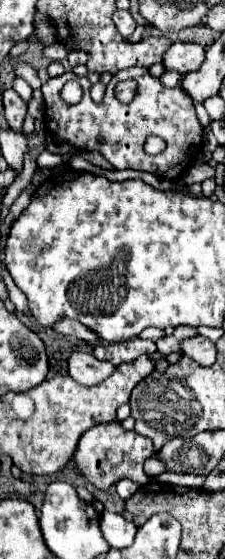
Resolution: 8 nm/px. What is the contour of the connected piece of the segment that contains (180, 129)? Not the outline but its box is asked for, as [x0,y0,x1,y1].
[41,66,203,180]

